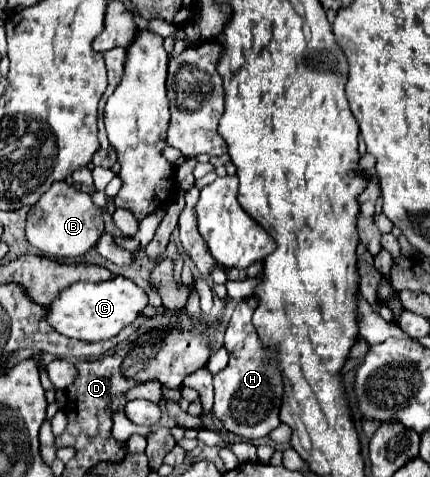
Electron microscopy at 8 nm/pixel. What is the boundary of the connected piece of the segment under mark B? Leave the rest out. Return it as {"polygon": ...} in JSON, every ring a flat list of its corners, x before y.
{"polygon":[[53,182,51,188,31,206,27,214,27,240,45,256,65,258,81,256,91,250,103,232,103,210,93,204,91,196,77,192,67,182]]}

